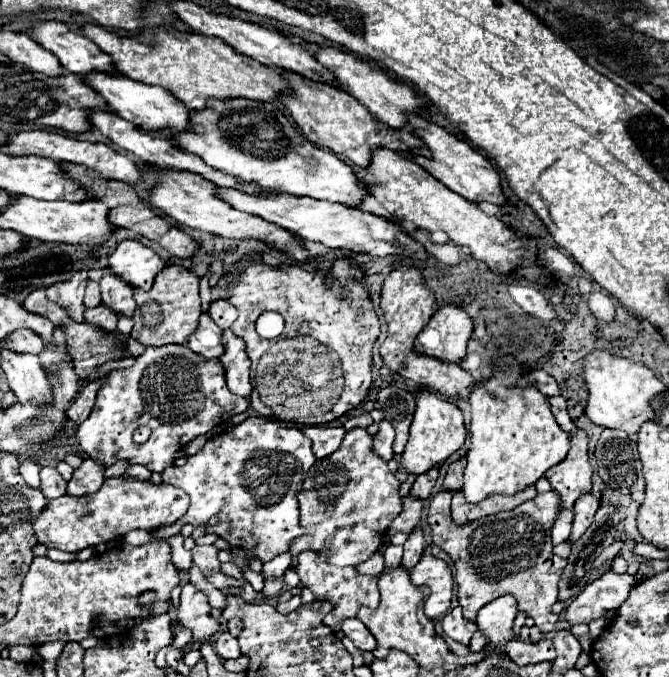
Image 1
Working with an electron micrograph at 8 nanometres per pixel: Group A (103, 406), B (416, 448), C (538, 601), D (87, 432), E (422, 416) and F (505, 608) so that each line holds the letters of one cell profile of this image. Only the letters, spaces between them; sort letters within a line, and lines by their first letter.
A D
B E
C
F

